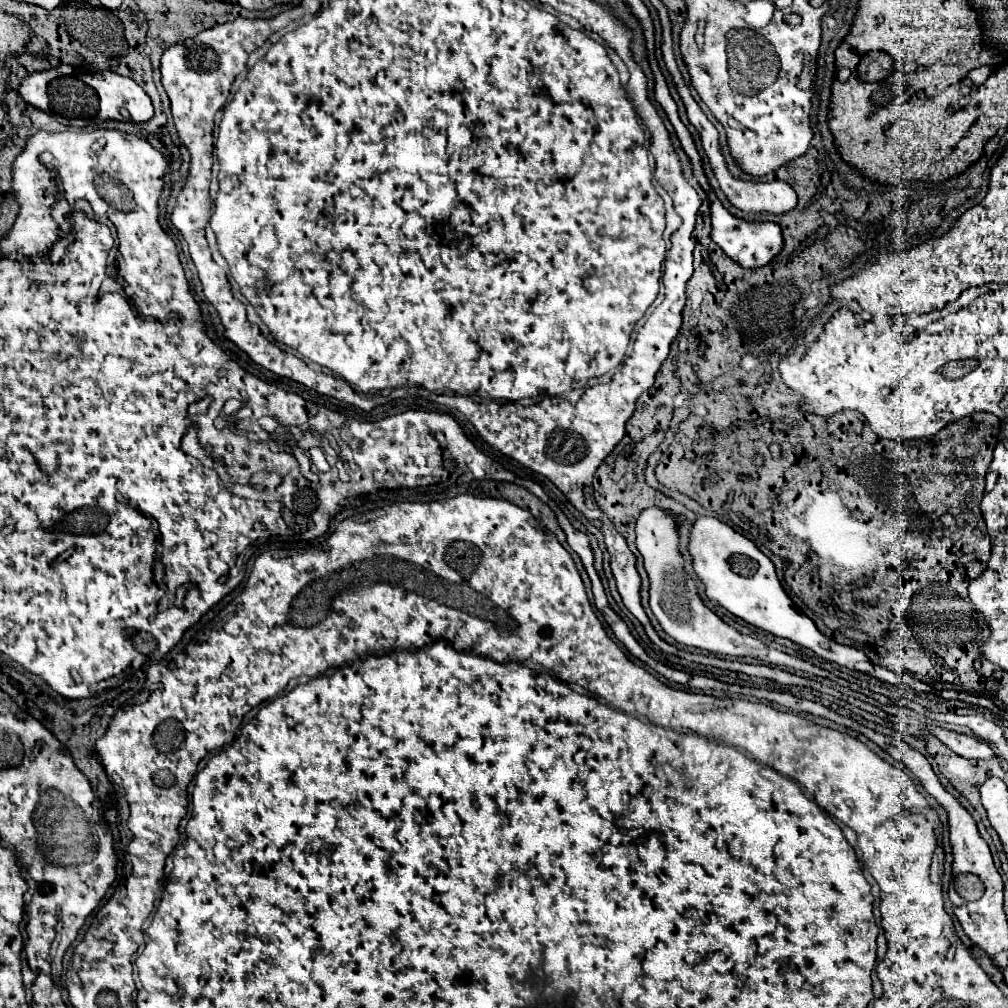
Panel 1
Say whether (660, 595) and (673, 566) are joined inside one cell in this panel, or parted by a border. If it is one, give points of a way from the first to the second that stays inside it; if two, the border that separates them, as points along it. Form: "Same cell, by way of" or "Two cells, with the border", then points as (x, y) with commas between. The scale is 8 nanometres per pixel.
Same cell, by way of (668, 582)

